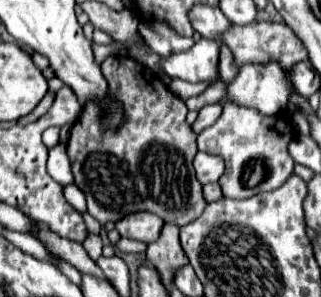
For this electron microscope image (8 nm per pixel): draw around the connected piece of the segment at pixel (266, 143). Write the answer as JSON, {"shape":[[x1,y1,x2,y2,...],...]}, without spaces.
{"shape":[[224,102,220,118,198,134,198,150,224,158,226,170,218,180,224,196,250,198,280,188,294,174,294,160,288,152,288,144,294,140,294,136,296,130,286,112,264,116,256,108]]}

